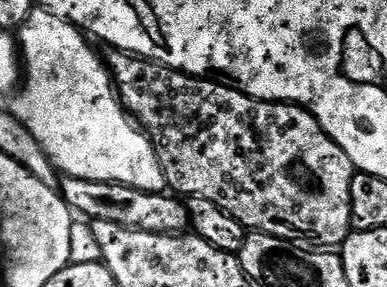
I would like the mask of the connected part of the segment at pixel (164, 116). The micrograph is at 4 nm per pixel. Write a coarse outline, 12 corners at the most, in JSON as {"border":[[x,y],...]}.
{"border":[[117,50],[166,183],[334,250],[356,169],[301,104]]}

